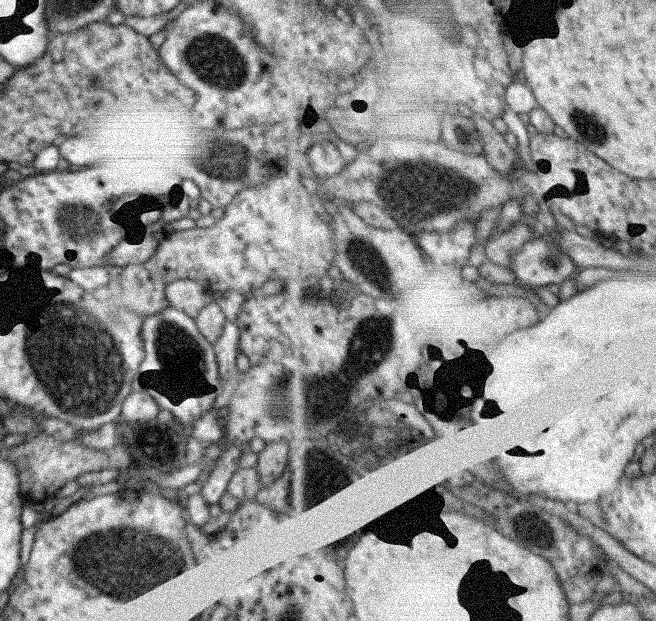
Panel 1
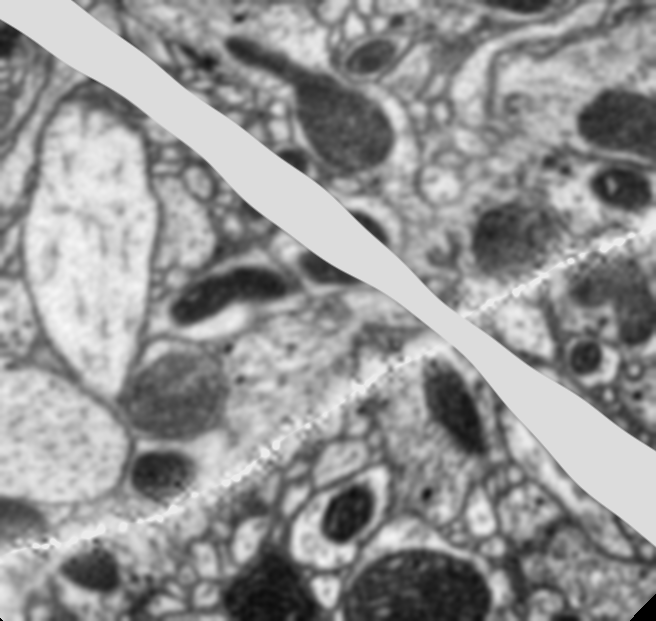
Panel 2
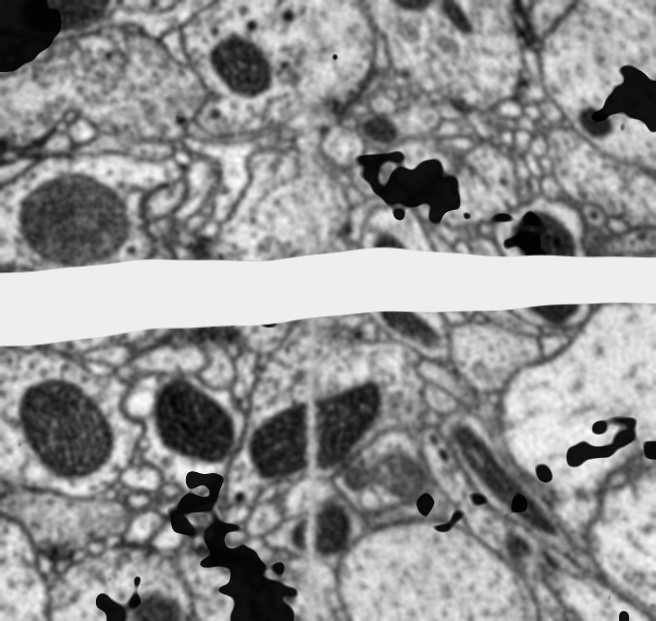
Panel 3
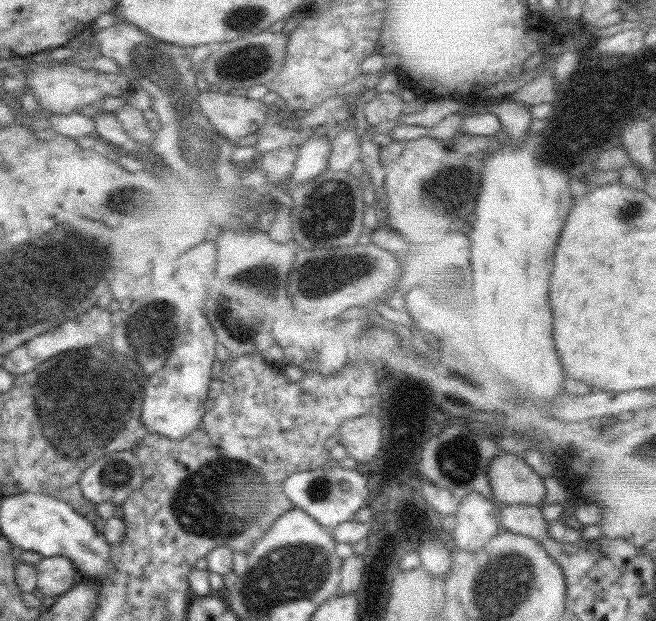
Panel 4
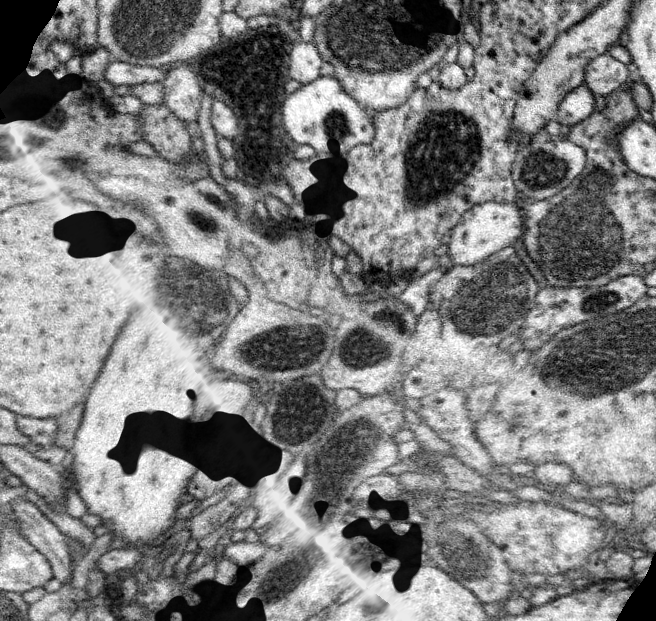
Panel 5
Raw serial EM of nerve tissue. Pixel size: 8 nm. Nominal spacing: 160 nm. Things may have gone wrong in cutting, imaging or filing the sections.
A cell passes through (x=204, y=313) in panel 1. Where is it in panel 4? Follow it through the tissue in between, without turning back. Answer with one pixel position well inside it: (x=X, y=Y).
(x=361, y=438)

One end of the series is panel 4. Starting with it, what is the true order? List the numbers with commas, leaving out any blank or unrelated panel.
4, 5, 2, 1, 3

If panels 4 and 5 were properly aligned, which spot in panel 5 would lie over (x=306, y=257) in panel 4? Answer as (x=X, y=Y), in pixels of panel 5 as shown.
(x=329, y=362)

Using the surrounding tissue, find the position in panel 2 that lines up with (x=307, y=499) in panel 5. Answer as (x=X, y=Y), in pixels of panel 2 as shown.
(x=301, y=100)

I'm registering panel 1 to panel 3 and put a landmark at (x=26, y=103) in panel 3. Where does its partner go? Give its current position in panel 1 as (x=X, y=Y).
(x=20, y=117)

